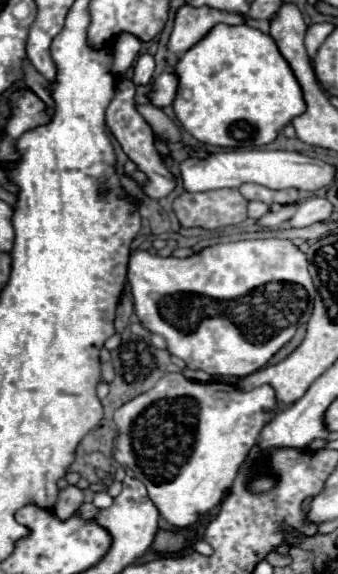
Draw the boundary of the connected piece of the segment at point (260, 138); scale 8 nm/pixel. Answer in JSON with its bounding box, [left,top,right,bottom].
[175,24,305,148]

